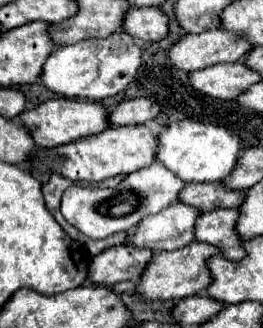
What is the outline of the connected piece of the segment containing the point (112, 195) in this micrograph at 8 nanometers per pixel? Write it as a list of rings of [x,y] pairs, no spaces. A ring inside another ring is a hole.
[[[154,162],[146,168],[128,174],[116,188],[70,186],[62,198],[62,214],[82,234],[90,238],[106,238],[110,234],[134,228],[144,216],[156,214],[168,204],[176,202],[182,186],[184,182],[180,178],[172,176],[172,172],[168,172],[162,164]]]

